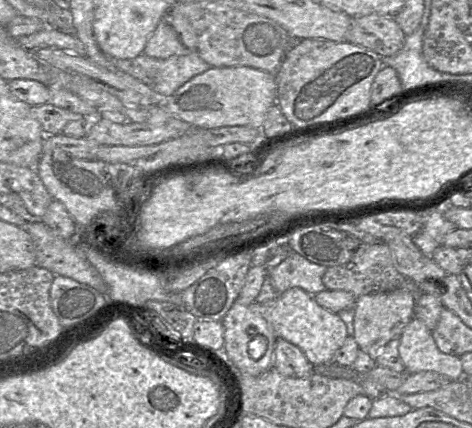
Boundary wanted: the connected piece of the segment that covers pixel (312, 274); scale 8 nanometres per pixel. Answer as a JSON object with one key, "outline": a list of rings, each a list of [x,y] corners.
{"outline":[[[290,251],[284,261],[268,269],[268,276],[278,294],[298,287],[310,295],[316,295],[326,289],[322,279],[327,268]]]}

